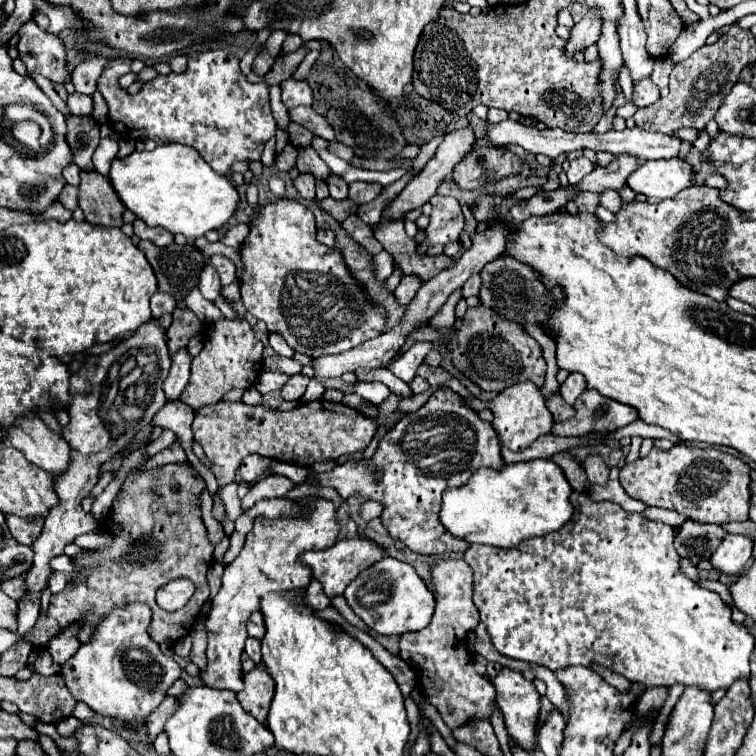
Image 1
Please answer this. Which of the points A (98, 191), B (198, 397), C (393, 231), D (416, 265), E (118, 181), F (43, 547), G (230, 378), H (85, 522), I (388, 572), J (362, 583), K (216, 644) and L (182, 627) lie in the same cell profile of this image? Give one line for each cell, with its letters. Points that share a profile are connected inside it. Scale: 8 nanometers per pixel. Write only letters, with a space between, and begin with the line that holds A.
A
B G
C D
E
F H
I J
K
L

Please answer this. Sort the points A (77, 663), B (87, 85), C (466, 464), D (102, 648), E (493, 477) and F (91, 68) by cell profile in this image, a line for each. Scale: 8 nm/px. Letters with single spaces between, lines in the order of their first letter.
A D
B F
C
E

